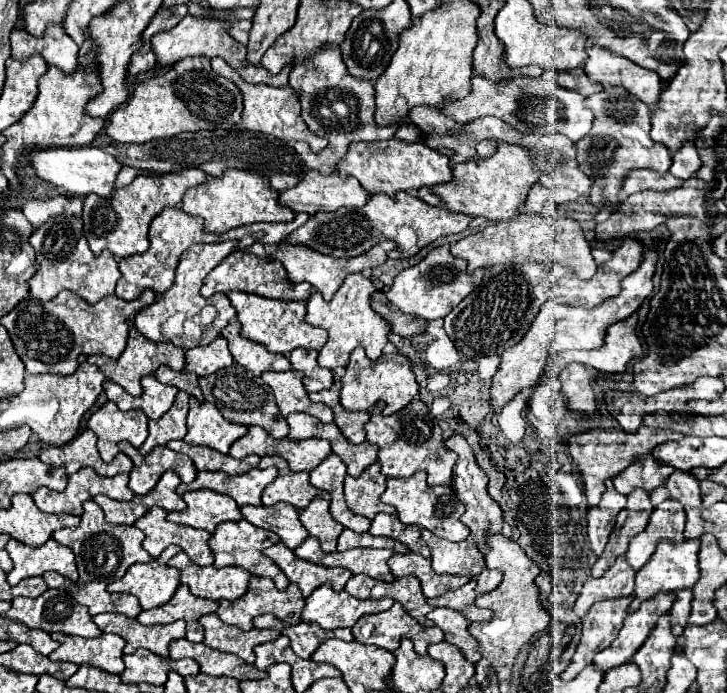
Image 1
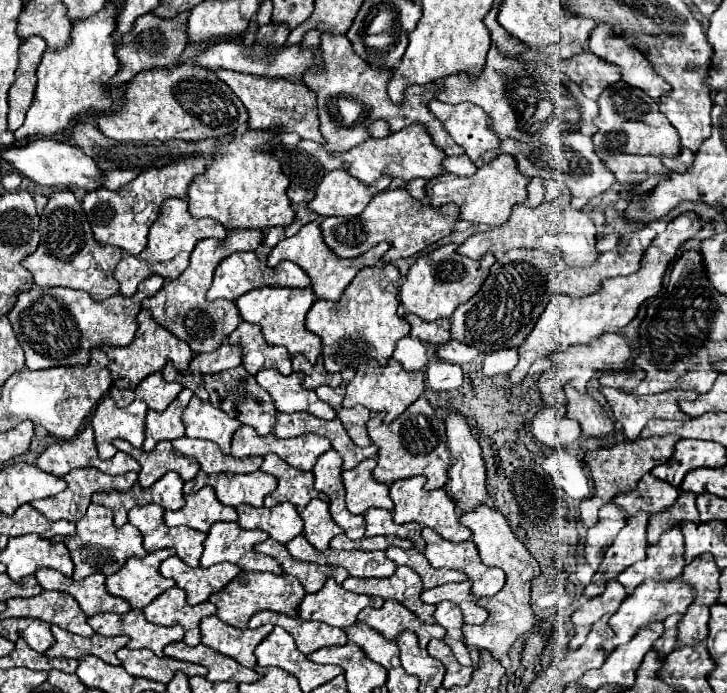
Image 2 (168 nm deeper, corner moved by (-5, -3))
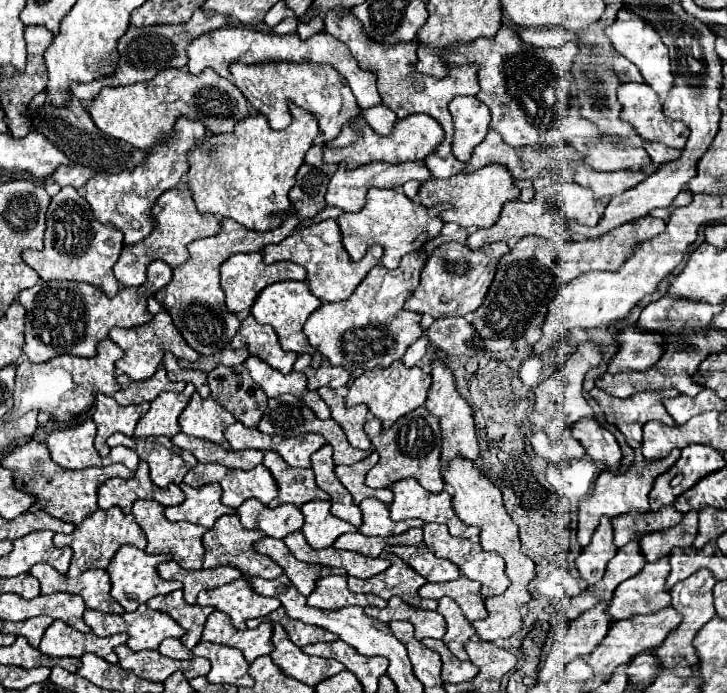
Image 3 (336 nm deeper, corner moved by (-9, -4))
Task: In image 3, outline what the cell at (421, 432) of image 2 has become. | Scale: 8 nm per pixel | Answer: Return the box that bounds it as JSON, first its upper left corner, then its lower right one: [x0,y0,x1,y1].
[365,407,445,491]

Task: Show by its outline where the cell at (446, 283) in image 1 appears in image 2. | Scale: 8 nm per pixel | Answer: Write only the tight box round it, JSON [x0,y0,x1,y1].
[399,244,491,320]

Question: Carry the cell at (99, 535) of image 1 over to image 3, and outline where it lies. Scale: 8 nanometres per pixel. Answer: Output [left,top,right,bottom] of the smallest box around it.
[53,507,147,577]

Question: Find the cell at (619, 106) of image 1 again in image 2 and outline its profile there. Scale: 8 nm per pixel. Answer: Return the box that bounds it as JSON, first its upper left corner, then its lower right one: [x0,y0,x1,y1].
[593,86,681,158]

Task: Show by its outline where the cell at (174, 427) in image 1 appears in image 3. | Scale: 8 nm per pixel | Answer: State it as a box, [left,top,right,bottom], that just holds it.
[135,383,195,439]

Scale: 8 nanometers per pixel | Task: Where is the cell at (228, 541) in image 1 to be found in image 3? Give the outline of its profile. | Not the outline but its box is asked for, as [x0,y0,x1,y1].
[203,515,283,579]

